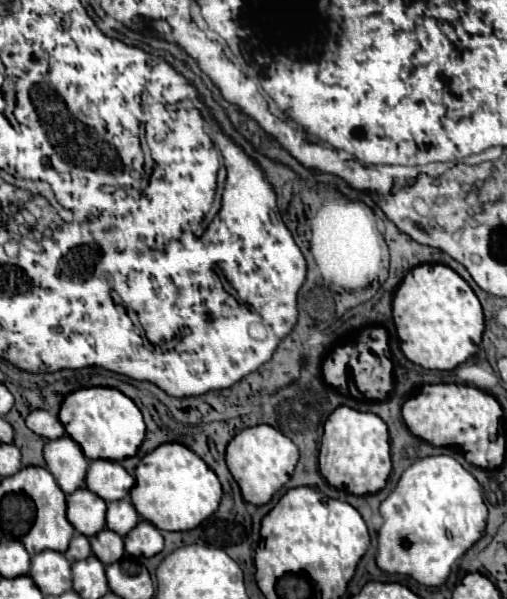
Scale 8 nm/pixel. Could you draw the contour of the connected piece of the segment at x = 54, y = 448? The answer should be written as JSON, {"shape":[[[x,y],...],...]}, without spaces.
{"shape":[[[59,437],[55,441],[45,443],[45,461],[47,469],[53,473],[57,485],[65,495],[79,489],[85,481],[87,459],[81,453],[81,447],[71,437]]]}

